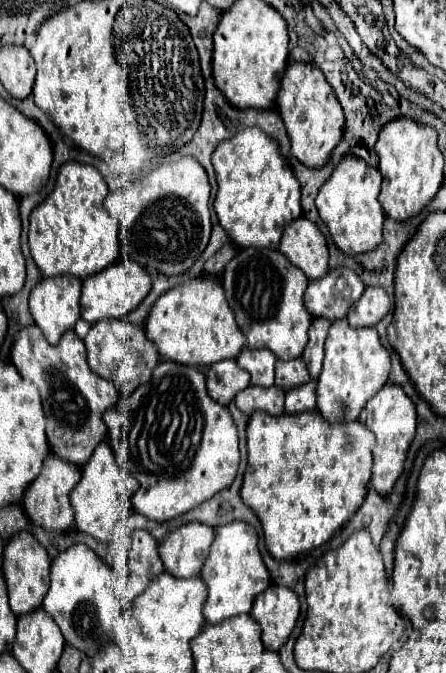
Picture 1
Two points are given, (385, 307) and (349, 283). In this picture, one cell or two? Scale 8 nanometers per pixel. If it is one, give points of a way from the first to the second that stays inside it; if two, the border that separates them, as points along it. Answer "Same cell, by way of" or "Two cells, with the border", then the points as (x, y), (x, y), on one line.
Two cells, with the border (346, 319), (352, 306), (356, 305), (357, 301), (362, 297), (366, 287)

